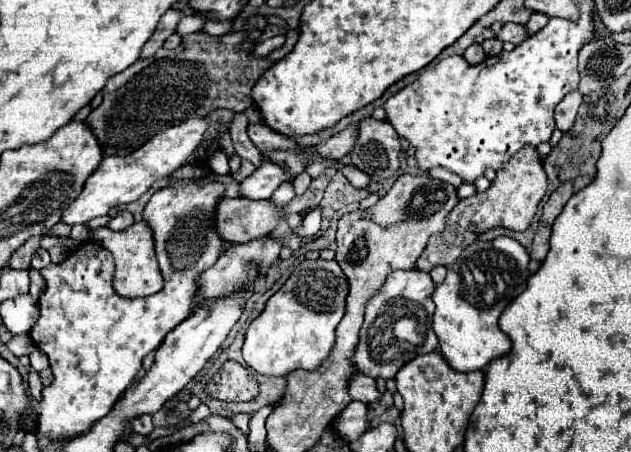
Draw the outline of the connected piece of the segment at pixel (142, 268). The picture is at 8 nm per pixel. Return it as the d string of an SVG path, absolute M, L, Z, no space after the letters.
M134 222L130 228L122 232L114 232L106 226L94 228L92 238L104 248L108 248L116 260L114 288L118 290L118 294L124 294L126 298L138 298L138 296L156 294L162 288L162 274L160 274L156 254L154 254L154 240L146 222Z

